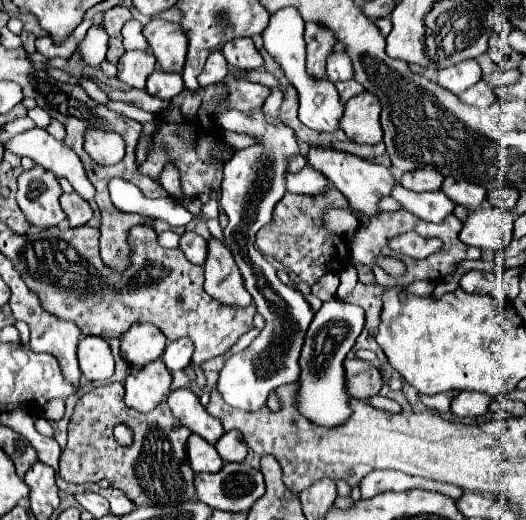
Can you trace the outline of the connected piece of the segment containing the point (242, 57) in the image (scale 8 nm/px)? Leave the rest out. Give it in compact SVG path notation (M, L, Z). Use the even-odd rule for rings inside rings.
M233 39L231 43L225 43L221 49L223 57L227 59L231 69L259 69L263 65L263 57L255 49L251 39Z

